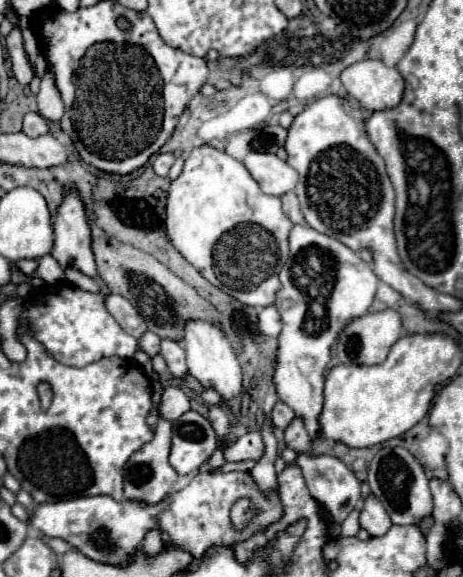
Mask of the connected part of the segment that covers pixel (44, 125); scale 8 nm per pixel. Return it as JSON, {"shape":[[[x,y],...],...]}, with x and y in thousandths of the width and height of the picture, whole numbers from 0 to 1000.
{"shape":[[[60,196],[48,213],[48,231],[56,231],[60,237],[95,234],[104,231],[104,210],[86,196]]]}

